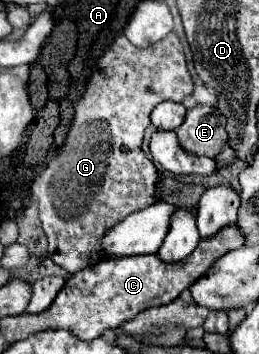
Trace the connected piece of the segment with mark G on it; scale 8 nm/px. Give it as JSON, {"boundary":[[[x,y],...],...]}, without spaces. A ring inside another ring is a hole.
{"boundary":[[[171,31],[165,39],[161,39],[161,43],[155,43],[153,47],[145,47],[145,49],[133,47],[125,35],[119,35],[119,37],[115,39],[115,43],[105,51],[105,55],[103,55],[103,57],[99,59],[99,63],[97,63],[97,73],[93,75],[93,81],[87,85],[85,95],[81,97],[81,101],[79,101],[77,107],[75,107],[73,125],[71,125],[71,129],[69,129],[69,133],[67,133],[67,139],[65,139],[63,149],[59,151],[57,157],[51,159],[51,163],[37,175],[37,179],[35,179],[33,185],[31,185],[31,193],[37,193],[37,195],[39,195],[39,219],[41,219],[41,223],[43,223],[43,231],[45,231],[45,235],[47,235],[47,239],[49,239],[47,257],[49,257],[53,263],[61,265],[61,267],[63,267],[65,271],[69,271],[69,273],[77,273],[77,271],[81,271],[81,269],[93,265],[93,257],[101,257],[99,241],[101,241],[101,237],[105,235],[105,231],[107,231],[109,227],[113,227],[113,223],[119,223],[121,219],[125,219],[129,213],[133,213],[133,211],[137,211],[137,209],[143,209],[143,207],[147,207],[149,203],[157,201],[157,199],[155,199],[155,187],[157,187],[157,183],[159,183],[159,175],[157,175],[155,165],[147,159],[147,155],[145,155],[143,149],[141,149],[143,133],[145,133],[145,129],[149,127],[149,113],[151,113],[151,109],[153,109],[157,103],[161,103],[161,101],[165,101],[165,99],[171,99],[171,101],[181,103],[181,101],[183,101],[187,95],[191,95],[191,93],[193,93],[193,79],[191,79],[191,75],[189,75],[189,69],[187,69],[187,63],[185,63],[185,55],[183,55],[183,47],[181,47],[181,41],[179,41],[179,37],[177,37],[175,31]]]}

